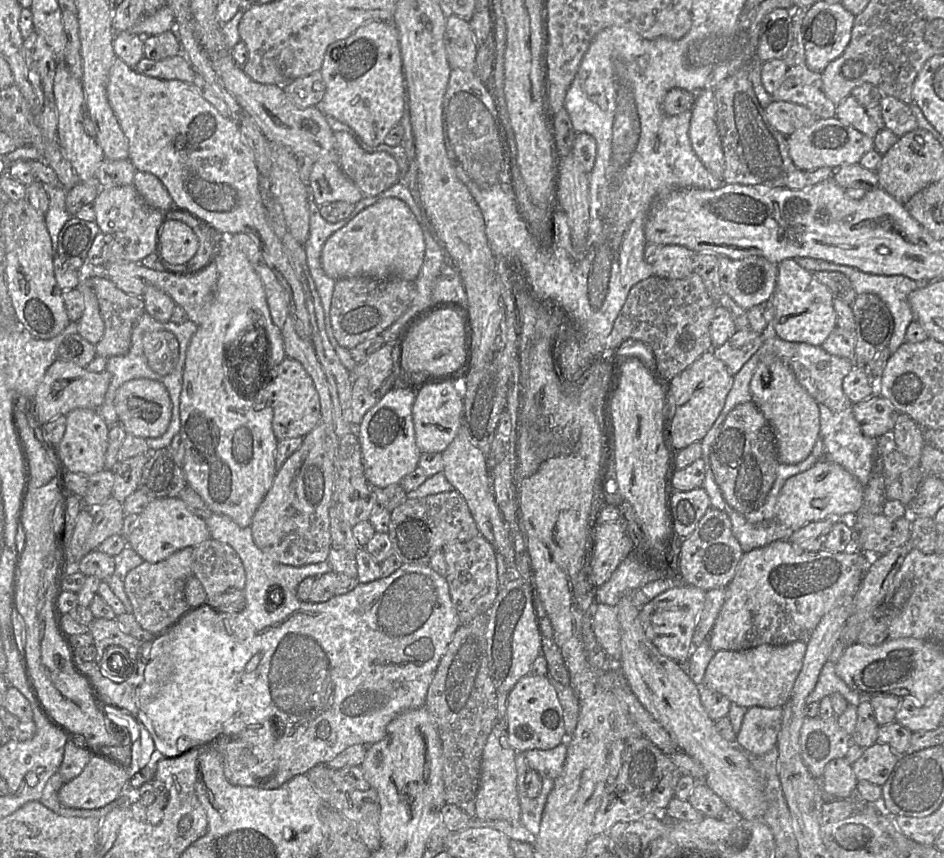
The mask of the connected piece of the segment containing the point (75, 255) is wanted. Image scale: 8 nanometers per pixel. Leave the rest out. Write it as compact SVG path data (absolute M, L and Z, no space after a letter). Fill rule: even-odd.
M71 217L58 235L55 256L64 261L68 267L79 270L98 233L100 229L95 222Z

